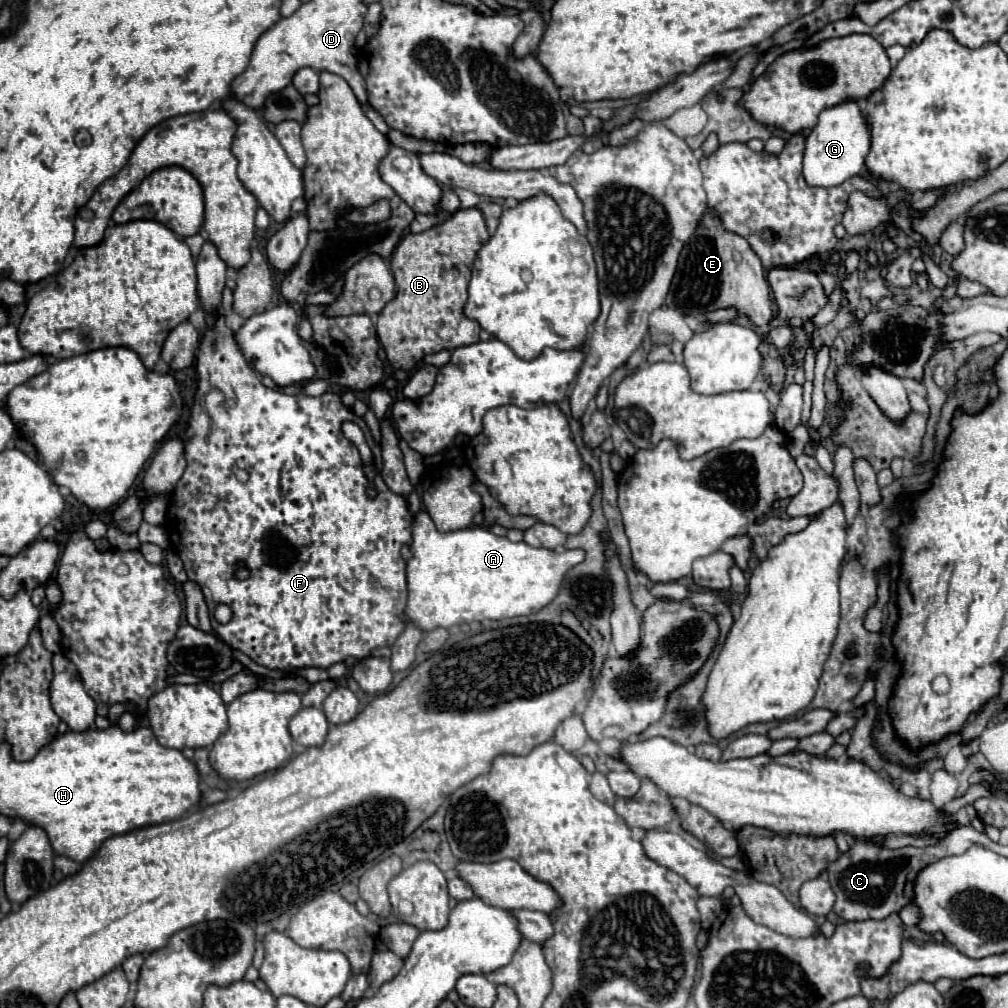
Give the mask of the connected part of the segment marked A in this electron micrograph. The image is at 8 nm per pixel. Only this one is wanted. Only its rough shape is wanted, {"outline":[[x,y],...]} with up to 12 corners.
{"outline":[[416,513],[404,617],[422,631],[532,615],[580,549]]}

